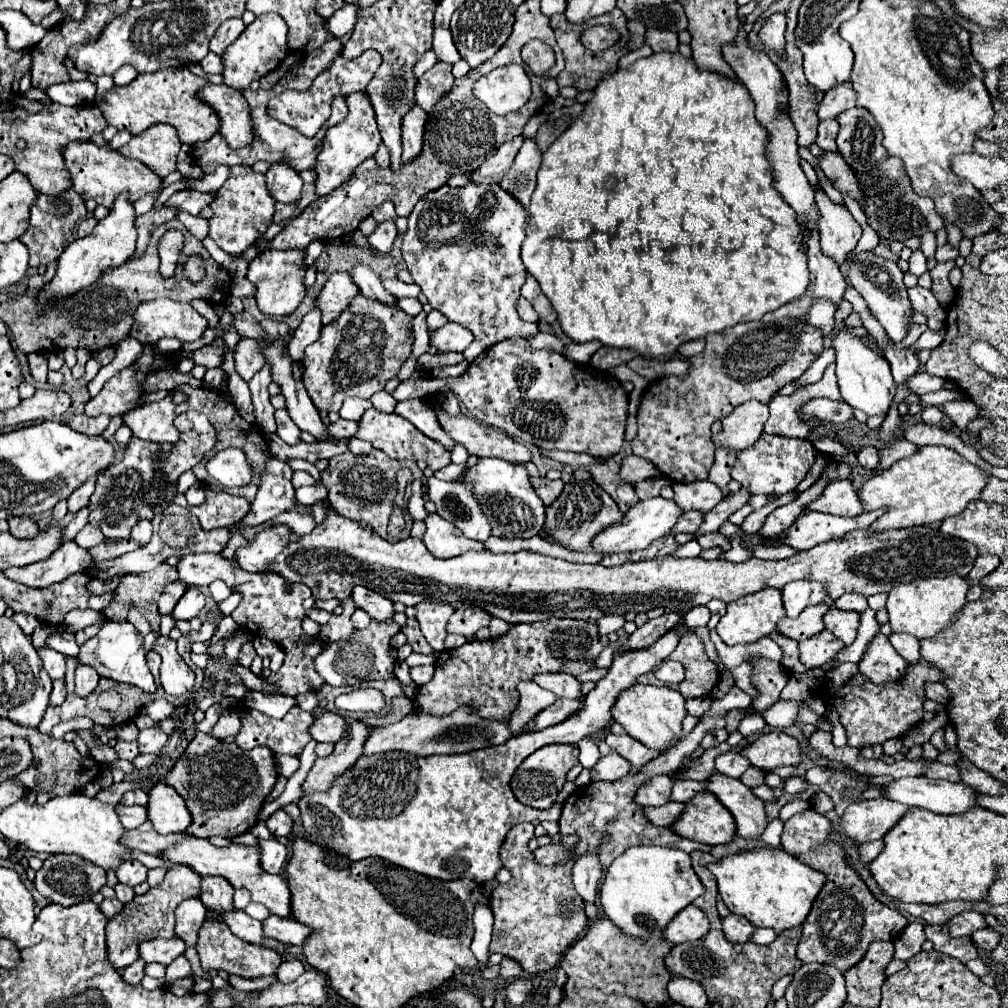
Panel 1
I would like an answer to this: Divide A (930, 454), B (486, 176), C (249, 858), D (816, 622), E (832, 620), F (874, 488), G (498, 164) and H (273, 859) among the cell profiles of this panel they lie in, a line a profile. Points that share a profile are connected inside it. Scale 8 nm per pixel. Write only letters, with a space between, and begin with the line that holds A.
A F
B G
C
D
E
H

